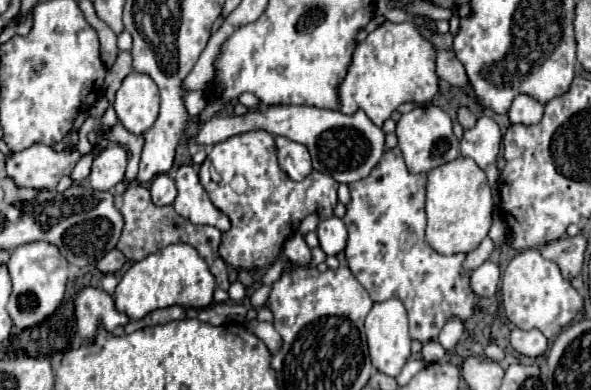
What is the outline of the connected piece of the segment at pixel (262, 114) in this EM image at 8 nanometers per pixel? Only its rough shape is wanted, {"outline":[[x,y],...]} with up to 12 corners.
{"outline":[[274,105],[212,117],[210,147],[264,129],[306,145],[314,169],[346,185],[370,175],[384,131],[364,111]]}

